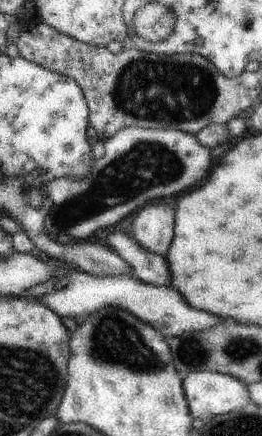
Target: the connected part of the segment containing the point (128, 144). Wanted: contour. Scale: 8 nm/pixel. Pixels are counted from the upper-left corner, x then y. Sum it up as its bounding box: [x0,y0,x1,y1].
[33,127,211,242]

